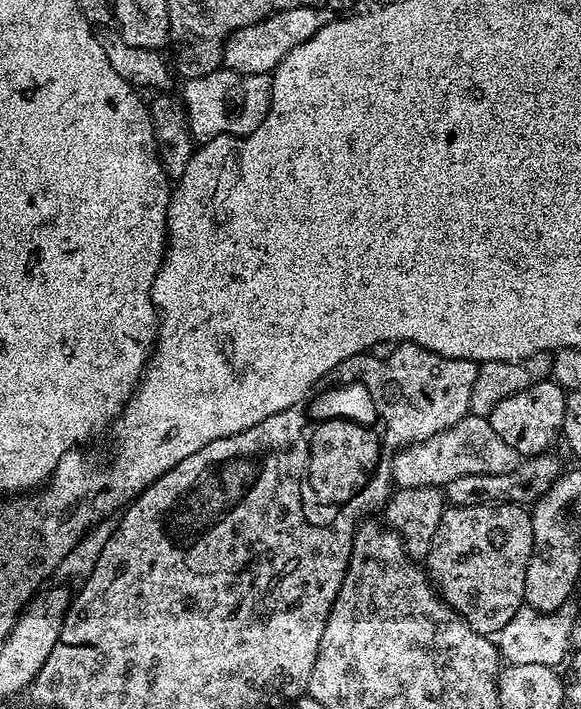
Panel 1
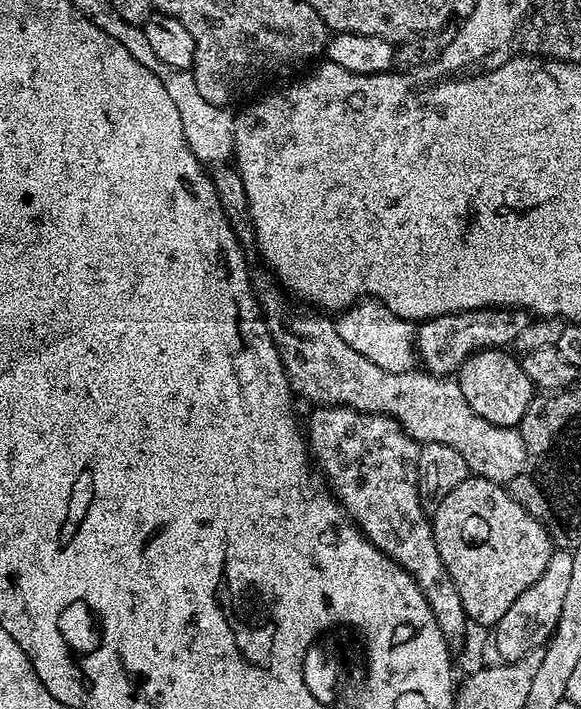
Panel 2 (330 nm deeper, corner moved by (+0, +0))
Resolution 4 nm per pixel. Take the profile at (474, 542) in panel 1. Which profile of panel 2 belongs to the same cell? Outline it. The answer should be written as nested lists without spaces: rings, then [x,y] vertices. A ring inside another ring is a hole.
[[[469,474],[465,480],[458,482],[458,486],[454,486],[454,490],[450,490],[450,494],[446,494],[446,498],[442,498],[438,510],[431,513],[430,519],[432,522],[434,542],[438,546],[438,554],[442,554],[442,562],[446,566],[450,578],[454,578],[454,586],[458,590],[458,598],[462,598],[464,615],[467,616],[469,620],[473,620],[485,626],[495,626],[502,618],[502,614],[506,614],[506,610],[510,610],[510,606],[514,606],[514,601],[518,598],[518,594],[522,594],[522,590],[526,590],[530,586],[534,586],[534,582],[538,582],[542,570],[546,570],[546,562],[550,562],[554,551],[552,537],[549,536],[544,527],[512,497],[511,491],[509,491],[505,485],[495,484],[481,476]]]

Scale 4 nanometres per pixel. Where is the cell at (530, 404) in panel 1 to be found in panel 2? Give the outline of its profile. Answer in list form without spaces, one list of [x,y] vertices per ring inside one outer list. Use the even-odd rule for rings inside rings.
[[[483,348],[475,352],[462,362],[454,379],[460,385],[466,402],[470,402],[470,410],[474,410],[478,418],[494,422],[494,426],[515,428],[520,425],[534,395],[534,385],[530,378],[526,378],[526,370],[522,370],[520,360],[503,348]]]

